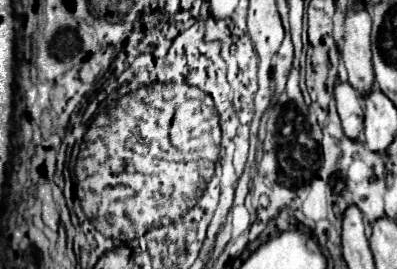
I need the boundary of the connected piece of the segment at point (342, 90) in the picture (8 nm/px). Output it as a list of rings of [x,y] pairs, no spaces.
[[[338,83],[334,89],[334,97],[346,137],[352,141],[360,141],[364,131],[364,109],[358,93],[348,83]]]

